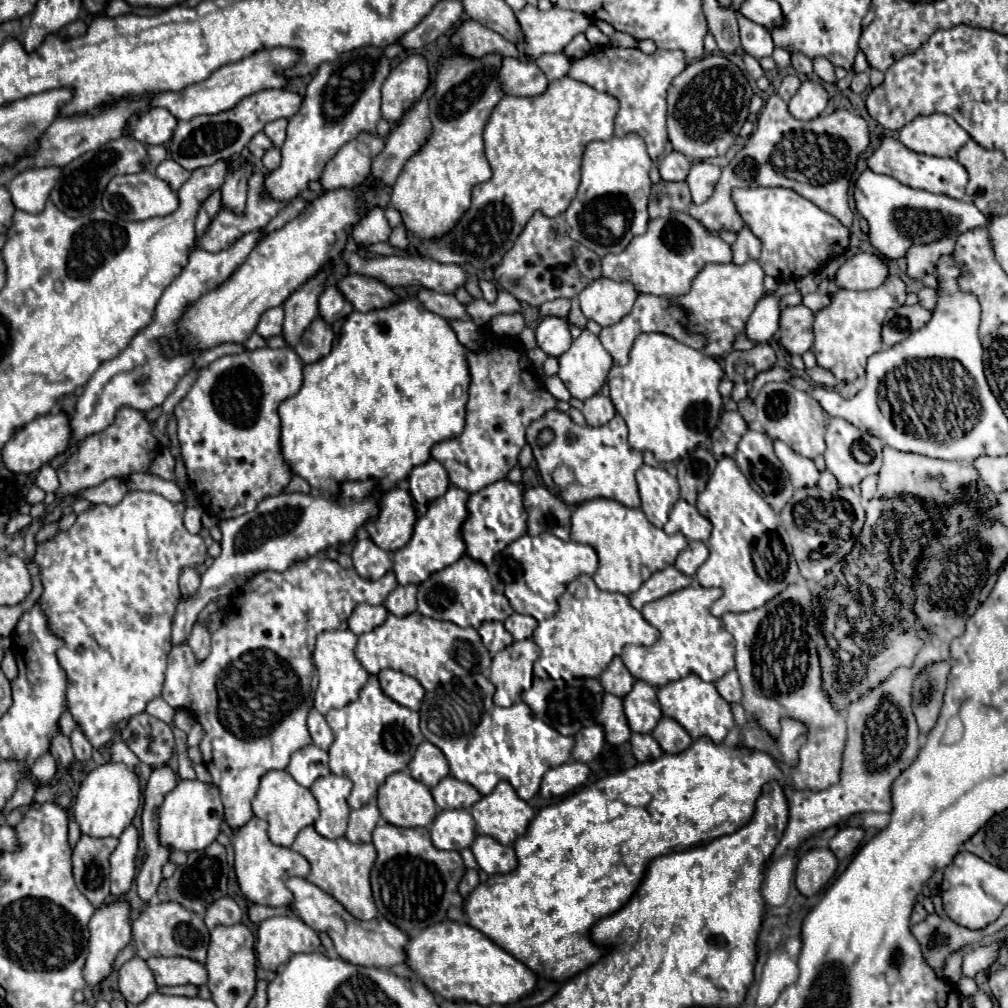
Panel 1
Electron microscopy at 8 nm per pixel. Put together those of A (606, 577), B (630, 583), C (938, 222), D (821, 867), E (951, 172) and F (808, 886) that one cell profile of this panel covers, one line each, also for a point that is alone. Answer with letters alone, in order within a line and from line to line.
A B
C
D F
E

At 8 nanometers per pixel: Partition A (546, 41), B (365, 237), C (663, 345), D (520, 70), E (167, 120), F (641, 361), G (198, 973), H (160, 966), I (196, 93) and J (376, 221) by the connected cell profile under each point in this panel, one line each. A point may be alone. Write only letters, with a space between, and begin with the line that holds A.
A
B J
C F
D
E
G H
I

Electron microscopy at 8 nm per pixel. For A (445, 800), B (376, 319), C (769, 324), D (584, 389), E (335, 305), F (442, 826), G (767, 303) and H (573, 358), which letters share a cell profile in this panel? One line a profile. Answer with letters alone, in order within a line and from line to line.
A
B
C G
D H
E
F

